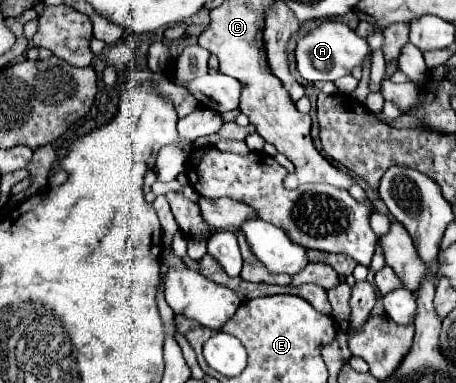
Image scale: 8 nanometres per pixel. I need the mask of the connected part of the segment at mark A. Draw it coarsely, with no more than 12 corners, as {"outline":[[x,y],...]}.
{"outline":[[323,21],[295,51],[305,81],[335,81],[371,57],[369,43]]}

